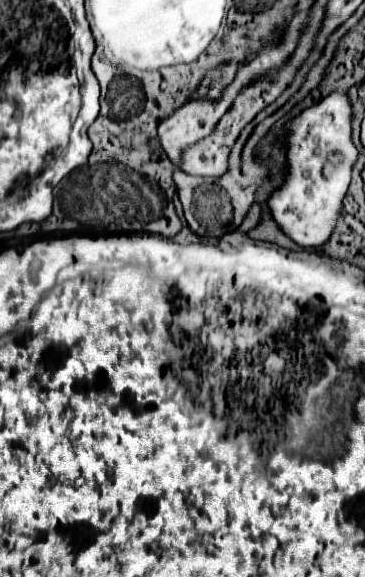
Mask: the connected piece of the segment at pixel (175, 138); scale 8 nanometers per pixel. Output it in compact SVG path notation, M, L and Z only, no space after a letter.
M223 97L217 101L185 101L181 109L175 109L157 127L165 153L173 157L173 161L179 161L187 145L211 135L219 117L229 109L229 105L231 103L225 103Z

